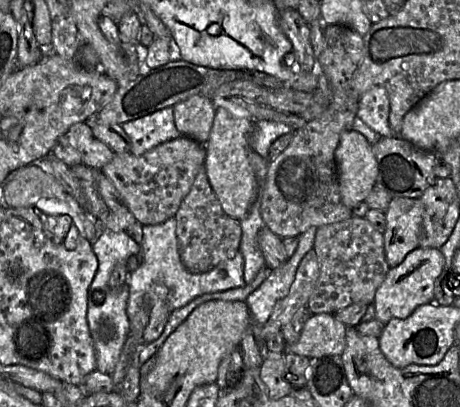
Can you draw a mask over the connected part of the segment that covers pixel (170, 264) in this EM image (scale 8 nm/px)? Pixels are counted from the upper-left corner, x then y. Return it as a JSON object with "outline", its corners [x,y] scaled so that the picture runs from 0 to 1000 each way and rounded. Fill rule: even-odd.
{"outline":[[[380,533],[352,550],[313,553],[307,609],[311,644],[283,678],[276,747],[283,811],[300,840],[307,838],[311,811],[324,791],[326,767],[341,742],[359,742],[370,762],[378,764],[439,725],[526,708],[535,700],[530,686],[533,641],[522,617],[452,668],[430,673],[411,668],[391,634]]]}

